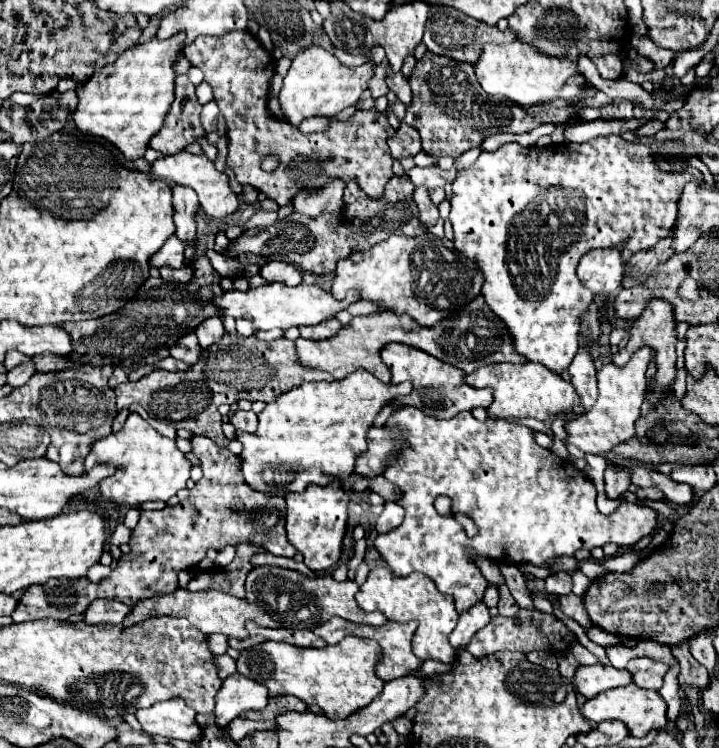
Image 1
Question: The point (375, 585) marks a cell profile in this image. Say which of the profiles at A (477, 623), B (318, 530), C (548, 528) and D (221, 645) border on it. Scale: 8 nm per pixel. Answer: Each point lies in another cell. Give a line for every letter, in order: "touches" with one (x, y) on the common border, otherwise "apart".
A: touches (451, 632)
B: apart
C: touches (429, 578)
D: apart

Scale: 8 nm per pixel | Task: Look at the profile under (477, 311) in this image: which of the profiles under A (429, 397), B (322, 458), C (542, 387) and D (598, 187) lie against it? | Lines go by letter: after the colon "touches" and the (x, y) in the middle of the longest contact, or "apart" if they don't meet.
A: touches (417, 348)
B: touches (365, 370)
C: touches (494, 363)
D: touches (502, 325)

